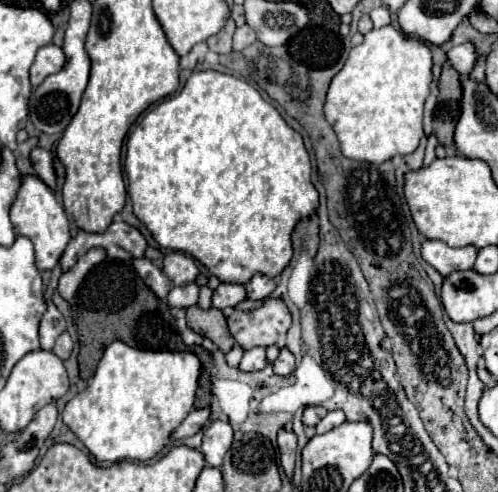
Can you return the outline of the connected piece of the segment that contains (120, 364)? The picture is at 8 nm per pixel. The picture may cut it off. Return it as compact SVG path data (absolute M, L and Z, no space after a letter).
M115 340L105 348L105 354L99 360L89 386L73 400L69 400L63 408L63 424L85 444L85 448L95 456L97 462L149 460L163 450L171 430L177 428L193 408L199 372L201 362L191 352L137 350Z

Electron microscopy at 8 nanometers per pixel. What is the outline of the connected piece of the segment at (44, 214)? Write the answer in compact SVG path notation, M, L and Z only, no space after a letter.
M23 176L17 200L11 208L11 224L17 234L27 236L35 246L35 266L39 272L53 270L71 240L69 234L69 218L59 202L59 198L53 194L53 190L43 184L37 176Z

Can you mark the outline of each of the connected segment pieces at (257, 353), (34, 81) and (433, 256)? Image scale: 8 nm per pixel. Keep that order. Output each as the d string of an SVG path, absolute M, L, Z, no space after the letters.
M251 348L243 354L243 360L239 364L239 368L243 372L255 372L255 370L263 370L267 366L267 358L265 358L265 350L263 348Z
M47 44L43 48L39 48L37 56L35 56L35 62L29 70L29 80L31 80L31 86L39 86L49 74L55 74L59 72L59 68L63 68L65 64L65 56L63 56L63 50L55 44Z
M425 240L421 246L421 256L441 276L449 276L455 270L471 270L477 258L477 248L475 246L451 248L441 240Z

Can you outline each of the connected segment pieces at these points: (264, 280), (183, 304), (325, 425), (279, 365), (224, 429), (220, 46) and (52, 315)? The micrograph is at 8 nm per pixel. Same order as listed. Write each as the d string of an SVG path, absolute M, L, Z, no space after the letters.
M255 274L253 280L245 286L245 290L247 290L247 300L265 300L275 290L275 280L263 274Z
M195 282L185 284L185 286L175 286L171 288L167 302L173 308L191 308L197 304L197 296L199 296L199 286Z
M333 410L333 412L327 412L327 416L315 426L315 430L317 430L317 434L325 434L325 432L333 430L335 426L339 426L339 424L343 424L343 422L345 422L343 412L341 412L341 410Z
M281 348L279 358L273 362L273 370L275 370L275 374L287 378L287 376L293 372L293 368L295 368L295 356L293 356L287 348Z
M223 420L209 422L205 426L205 436L201 446L201 452L205 454L207 464L219 468L225 452L231 448L231 442L233 442L233 428L229 422L223 422Z
M229 18L227 24L225 24L217 34L213 34L213 36L207 40L209 50L213 50L215 54L229 54L229 52L231 52L233 32L235 32L235 22Z
M47 302L47 310L41 318L39 324L39 338L41 338L41 350L51 350L57 336L67 328L65 318L61 316L61 312L55 308L53 302Z

